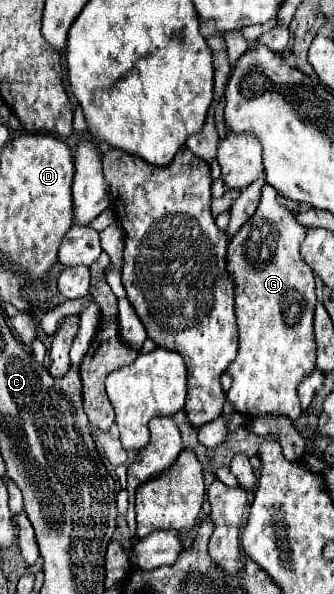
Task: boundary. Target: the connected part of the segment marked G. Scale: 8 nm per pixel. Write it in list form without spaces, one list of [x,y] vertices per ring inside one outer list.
[[[265,185],[255,215],[229,241],[227,271],[235,285],[239,353],[229,367],[233,385],[227,397],[249,419],[285,415],[295,421],[301,415],[297,383],[315,367],[313,311],[317,297],[313,271],[299,253],[305,227],[275,197],[277,191]]]

